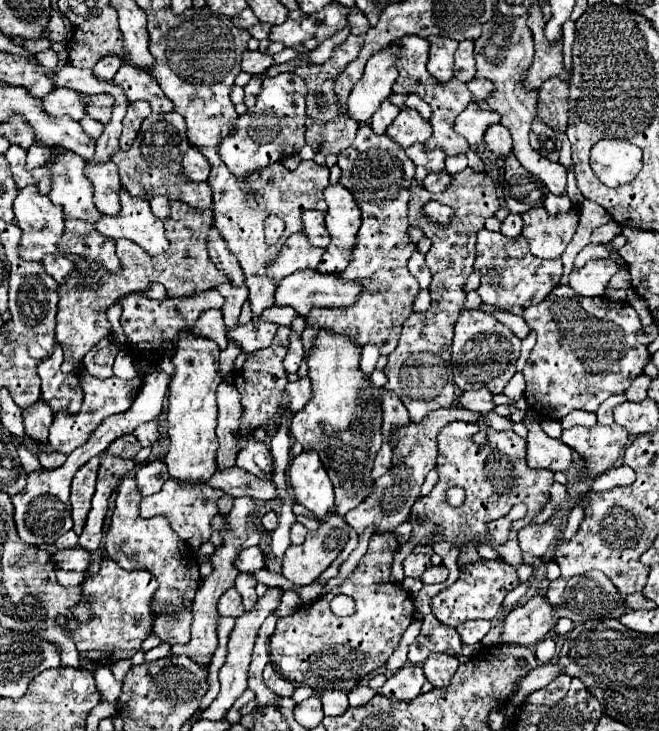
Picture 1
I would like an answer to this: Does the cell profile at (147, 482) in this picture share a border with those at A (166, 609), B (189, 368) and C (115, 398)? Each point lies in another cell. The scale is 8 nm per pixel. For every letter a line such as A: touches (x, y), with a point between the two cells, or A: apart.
A: touches (137, 485)
B: touches (166, 468)
C: apart

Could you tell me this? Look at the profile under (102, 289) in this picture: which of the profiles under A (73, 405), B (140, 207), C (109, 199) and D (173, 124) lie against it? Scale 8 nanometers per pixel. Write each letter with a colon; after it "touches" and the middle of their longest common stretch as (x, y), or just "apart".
A: touches (62, 360)
B: touches (145, 250)
C: apart
D: touches (189, 205)

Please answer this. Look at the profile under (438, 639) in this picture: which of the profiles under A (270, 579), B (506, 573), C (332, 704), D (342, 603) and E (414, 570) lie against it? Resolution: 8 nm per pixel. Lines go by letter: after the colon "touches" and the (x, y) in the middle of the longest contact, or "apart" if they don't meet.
A: apart
B: touches (442, 622)
C: apart
D: apart
E: apart

